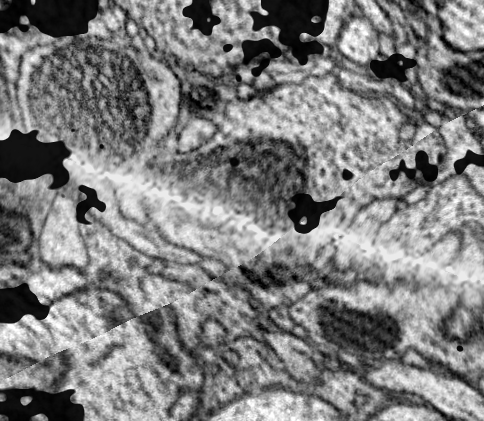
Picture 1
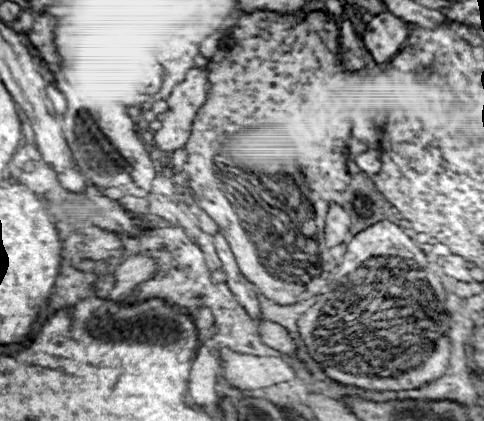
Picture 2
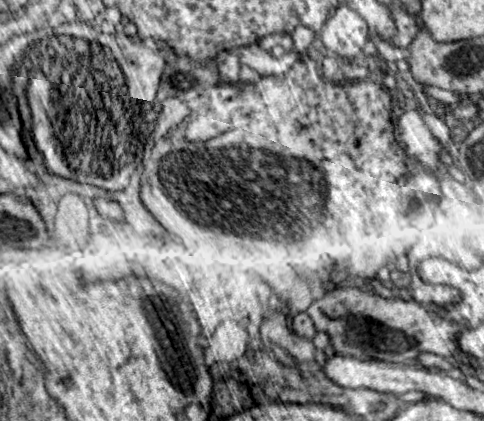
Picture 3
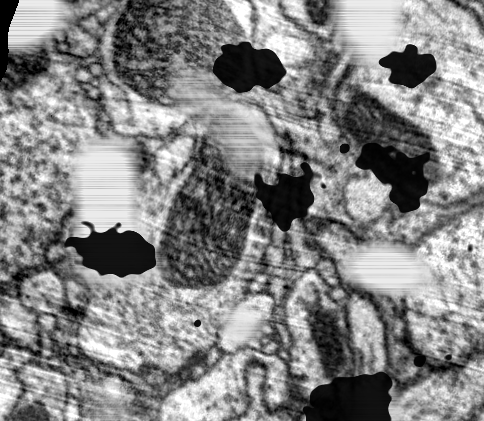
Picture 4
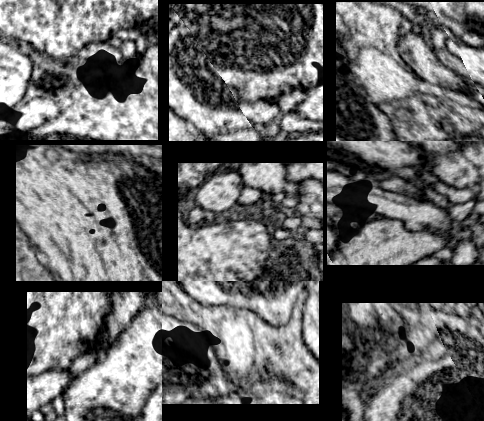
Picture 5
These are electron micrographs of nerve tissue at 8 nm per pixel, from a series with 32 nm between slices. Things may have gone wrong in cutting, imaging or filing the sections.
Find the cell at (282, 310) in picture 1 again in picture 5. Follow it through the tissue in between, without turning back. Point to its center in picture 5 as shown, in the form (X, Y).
(450, 61)

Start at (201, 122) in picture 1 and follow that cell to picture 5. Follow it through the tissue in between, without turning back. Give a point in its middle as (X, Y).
(37, 112)

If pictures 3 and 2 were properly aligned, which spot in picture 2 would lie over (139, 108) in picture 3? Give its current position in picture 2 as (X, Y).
(370, 283)

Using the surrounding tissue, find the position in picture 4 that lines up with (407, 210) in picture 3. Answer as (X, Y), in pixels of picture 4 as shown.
(193, 358)

